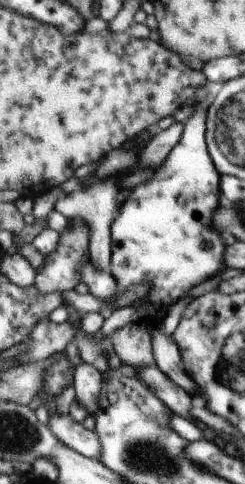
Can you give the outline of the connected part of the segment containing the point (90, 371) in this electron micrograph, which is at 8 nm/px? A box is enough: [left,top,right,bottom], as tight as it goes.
[75,361,105,414]

